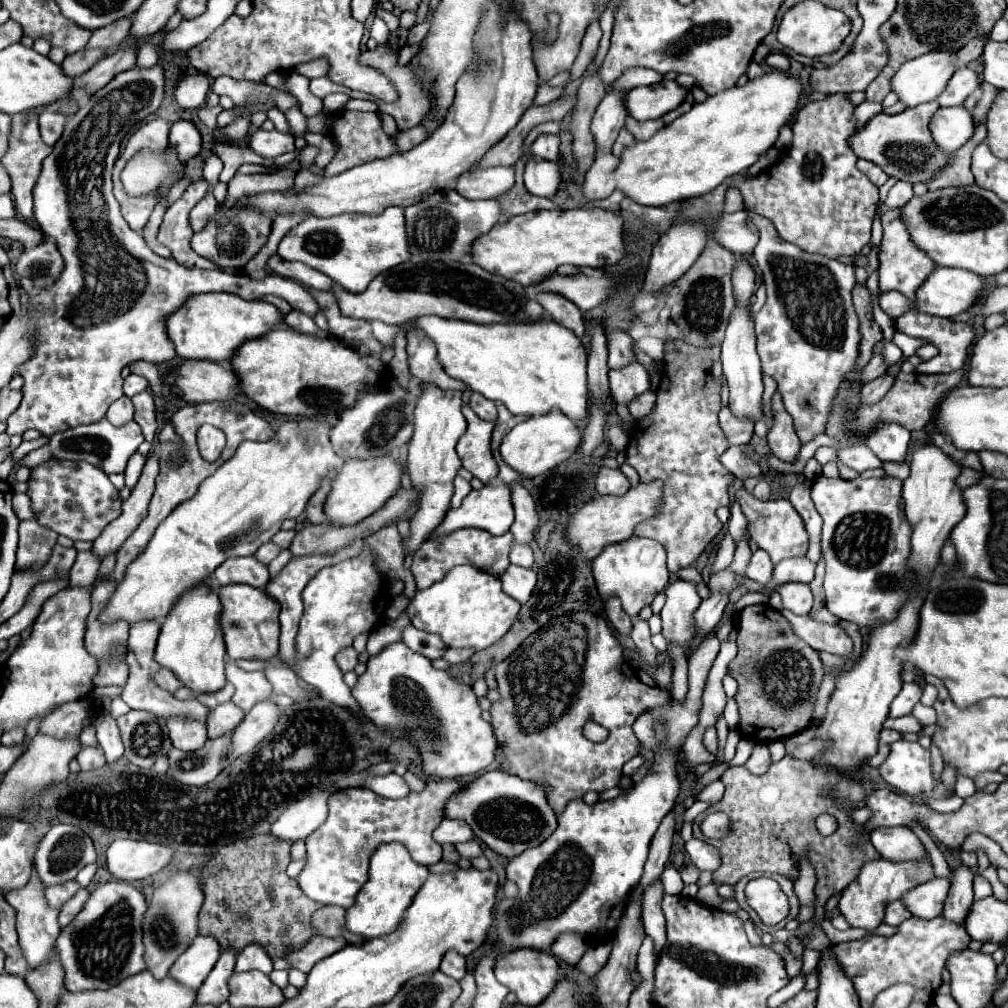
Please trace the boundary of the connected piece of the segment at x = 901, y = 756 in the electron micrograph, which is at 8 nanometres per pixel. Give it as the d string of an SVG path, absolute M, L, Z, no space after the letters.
M906 739L892 743L888 759L880 765L880 775L896 791L918 801L946 797L946 787L932 777L930 751L920 747L920 743Z

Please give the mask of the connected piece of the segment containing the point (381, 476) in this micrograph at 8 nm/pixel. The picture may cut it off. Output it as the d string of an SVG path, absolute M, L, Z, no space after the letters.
M386 455L386 459L346 461L342 471L332 479L332 491L328 493L328 497L324 501L326 521L336 523L336 525L360 523L374 511L378 511L378 507L382 507L382 503L386 503L388 495L398 491L400 477L402 477L402 469L390 455Z

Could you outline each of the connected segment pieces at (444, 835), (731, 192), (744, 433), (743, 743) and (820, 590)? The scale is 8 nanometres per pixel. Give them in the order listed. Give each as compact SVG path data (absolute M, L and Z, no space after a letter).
M442 819L442 823L434 831L434 839L440 845L444 845L444 843L456 845L456 843L462 843L462 841L470 841L472 837L474 837L472 829L462 819Z
M728 189L724 211L726 211L726 213L736 213L736 211L740 211L740 209L744 209L744 201L742 201L742 195L740 195L736 189Z
M730 407L720 409L720 427L726 433L730 445L746 445L754 435L754 421L732 415Z
M741 738L737 744L735 756L729 762L730 766L744 765L744 763L746 763L746 761L749 759L754 745L755 742Z
M820 559L818 567L816 567L816 577L810 583L810 589L812 589L812 595L814 595L814 609L812 611L818 611L820 607L824 607L824 587L822 587L822 581L824 581L824 563Z

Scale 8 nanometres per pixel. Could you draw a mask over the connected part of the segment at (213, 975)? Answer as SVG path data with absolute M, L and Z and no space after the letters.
M226 947L226 951L222 951L216 967L210 971L206 981L198 989L198 1005L202 1005L202 1003L220 1005L220 1003L228 1001L228 983L226 983L226 979L234 971L236 957L238 957L238 953L234 951L234 947Z

